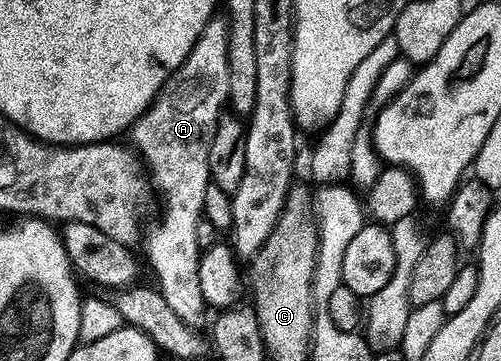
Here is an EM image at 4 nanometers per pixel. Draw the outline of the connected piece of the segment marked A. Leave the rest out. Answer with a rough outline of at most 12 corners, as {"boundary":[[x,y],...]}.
{"boundary":[[208,20],[132,124],[164,198],[148,259],[203,328],[198,221],[228,103],[228,21]]}

